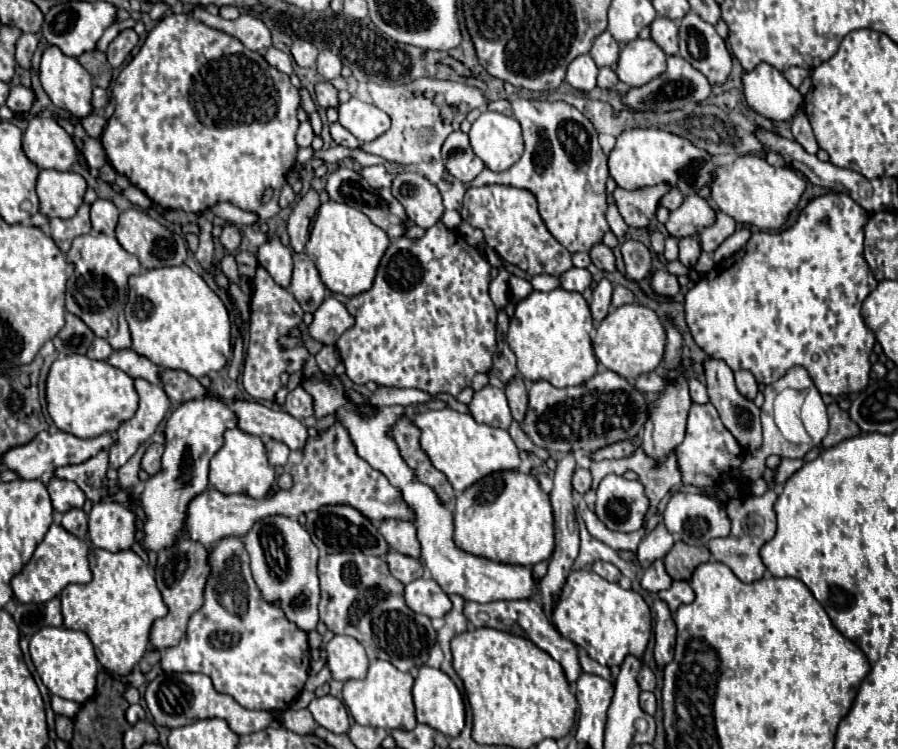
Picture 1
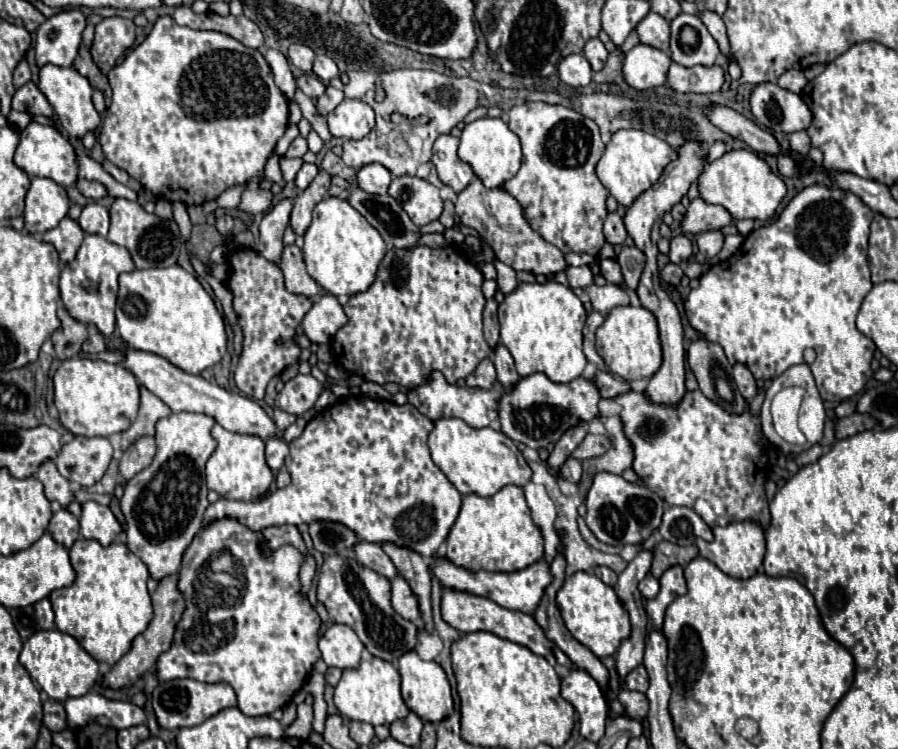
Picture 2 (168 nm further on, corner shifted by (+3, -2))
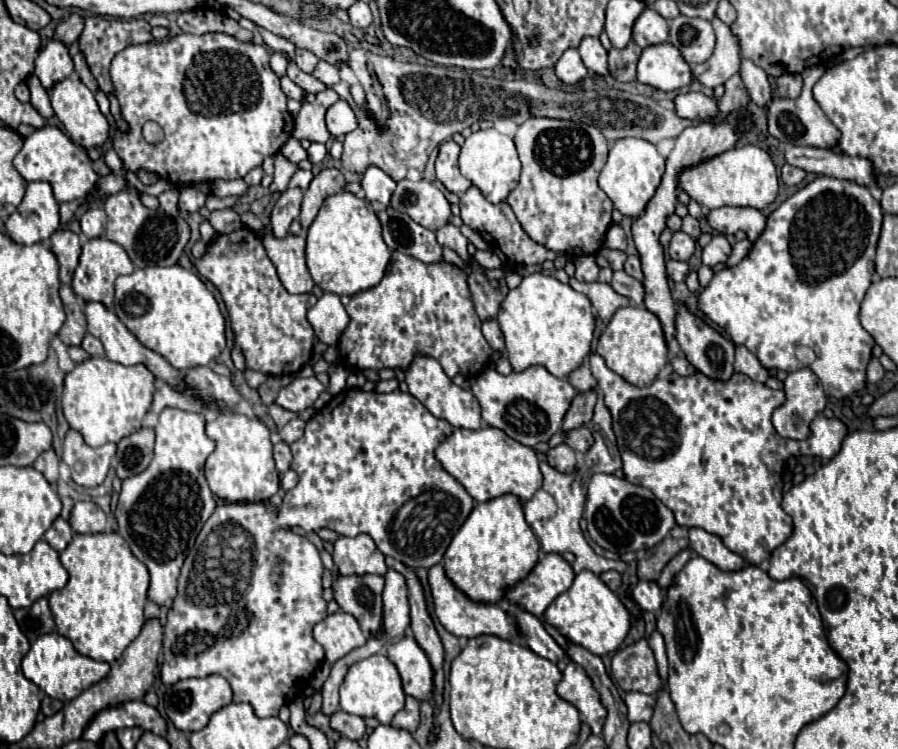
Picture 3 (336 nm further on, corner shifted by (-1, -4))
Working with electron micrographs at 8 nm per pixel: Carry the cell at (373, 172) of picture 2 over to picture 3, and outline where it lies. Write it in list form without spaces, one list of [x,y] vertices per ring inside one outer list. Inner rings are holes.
[[[369,167],[361,177],[361,187],[367,193],[367,201],[379,201],[387,205],[395,191],[395,181],[379,167]]]

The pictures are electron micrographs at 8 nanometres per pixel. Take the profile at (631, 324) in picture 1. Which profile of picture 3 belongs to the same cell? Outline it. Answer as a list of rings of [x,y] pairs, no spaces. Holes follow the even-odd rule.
[[[621,307],[613,315],[605,331],[601,333],[599,343],[597,343],[597,353],[605,359],[611,371],[615,371],[625,381],[637,387],[645,387],[647,383],[653,383],[659,371],[669,361],[669,351],[667,351],[661,323],[645,307]]]

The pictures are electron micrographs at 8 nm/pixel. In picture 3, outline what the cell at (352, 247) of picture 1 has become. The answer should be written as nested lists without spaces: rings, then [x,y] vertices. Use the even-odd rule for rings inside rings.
[[[335,193],[325,199],[319,215],[307,231],[307,267],[309,273],[323,291],[335,295],[355,295],[375,287],[387,269],[389,249],[381,237],[381,223],[367,199],[359,199],[353,193]]]

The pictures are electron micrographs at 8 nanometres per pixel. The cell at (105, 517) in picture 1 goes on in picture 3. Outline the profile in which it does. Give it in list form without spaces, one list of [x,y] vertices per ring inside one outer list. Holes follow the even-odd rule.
[[[93,501],[75,503],[69,523],[75,533],[103,533],[103,531],[107,531],[105,529],[107,515]]]

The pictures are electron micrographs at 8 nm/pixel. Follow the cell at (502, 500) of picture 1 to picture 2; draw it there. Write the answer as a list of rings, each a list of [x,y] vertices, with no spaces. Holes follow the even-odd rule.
[[[507,485],[491,497],[479,497],[469,493],[463,497],[463,505],[455,525],[447,537],[447,559],[471,573],[477,571],[519,571],[543,557],[543,535],[533,525],[529,507],[521,487]]]

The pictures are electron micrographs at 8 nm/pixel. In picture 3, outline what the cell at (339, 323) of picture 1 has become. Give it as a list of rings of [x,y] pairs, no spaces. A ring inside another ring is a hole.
[[[325,293],[309,311],[307,319],[317,335],[319,341],[327,345],[335,345],[339,341],[339,335],[349,325],[349,315],[335,293]]]

